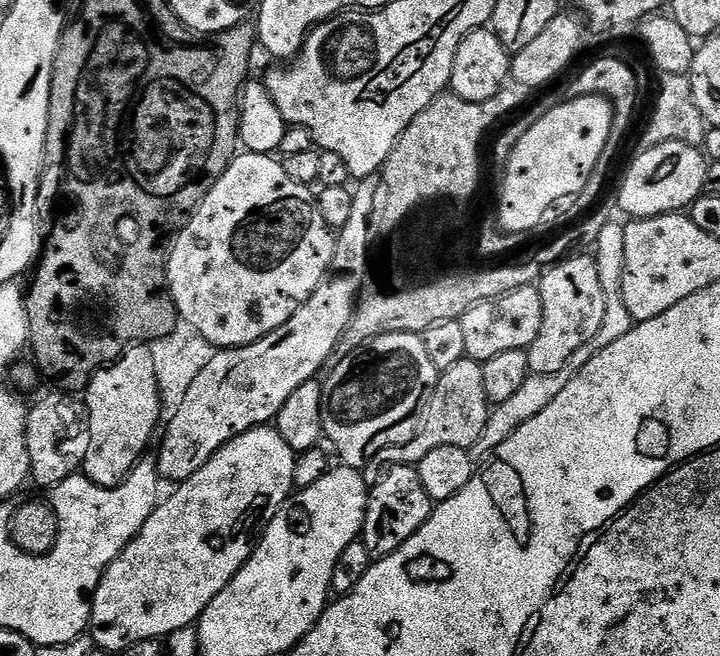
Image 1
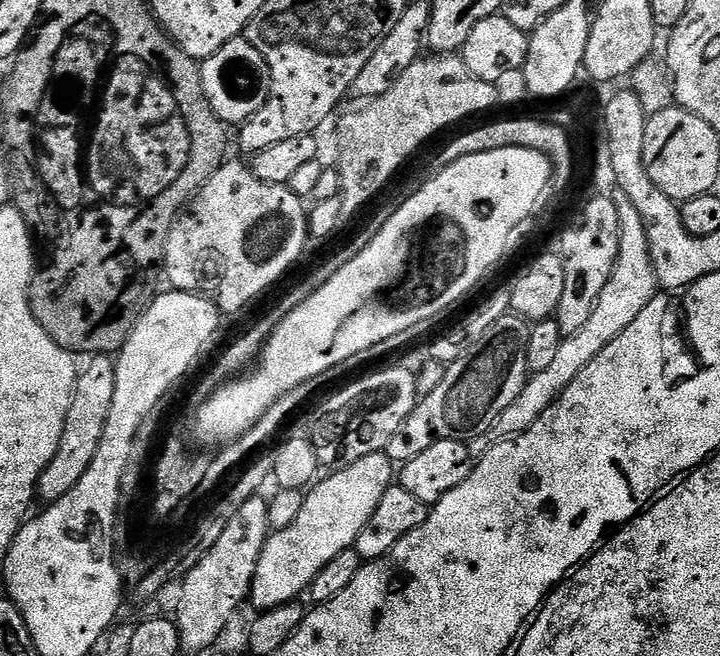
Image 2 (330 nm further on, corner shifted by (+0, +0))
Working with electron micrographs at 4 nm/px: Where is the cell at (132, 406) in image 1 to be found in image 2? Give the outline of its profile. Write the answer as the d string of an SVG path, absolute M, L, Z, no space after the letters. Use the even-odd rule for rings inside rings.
M96 354L89 360L92 361L85 368L83 365L76 378L70 410L66 414L66 426L62 430L62 442L36 484L39 499L44 499L44 502L62 498L70 490L74 490L74 486L78 486L78 478L82 478L82 474L90 470L90 462L94 462L94 454L98 454L98 446L106 430L106 418L110 418L110 406L114 402L116 365L113 357L108 354Z

